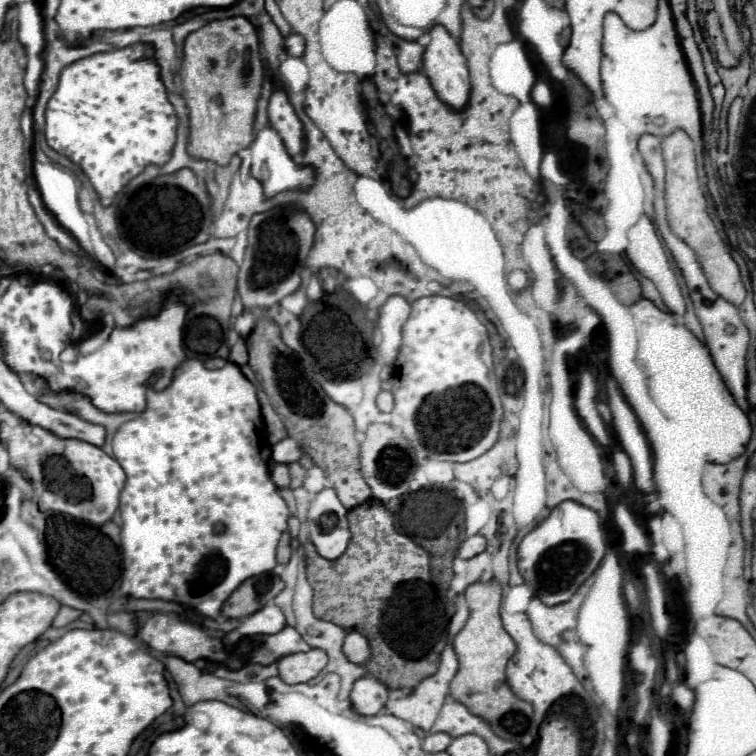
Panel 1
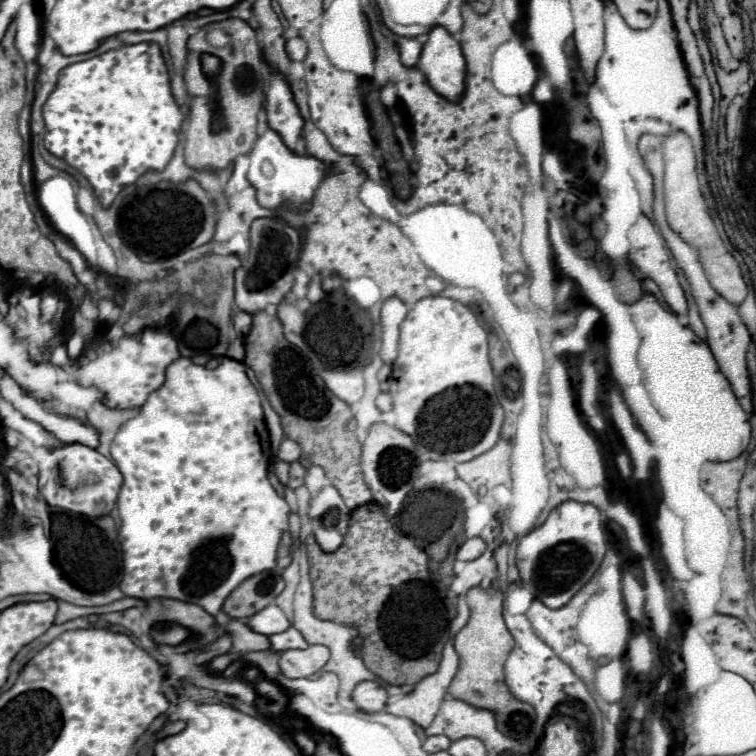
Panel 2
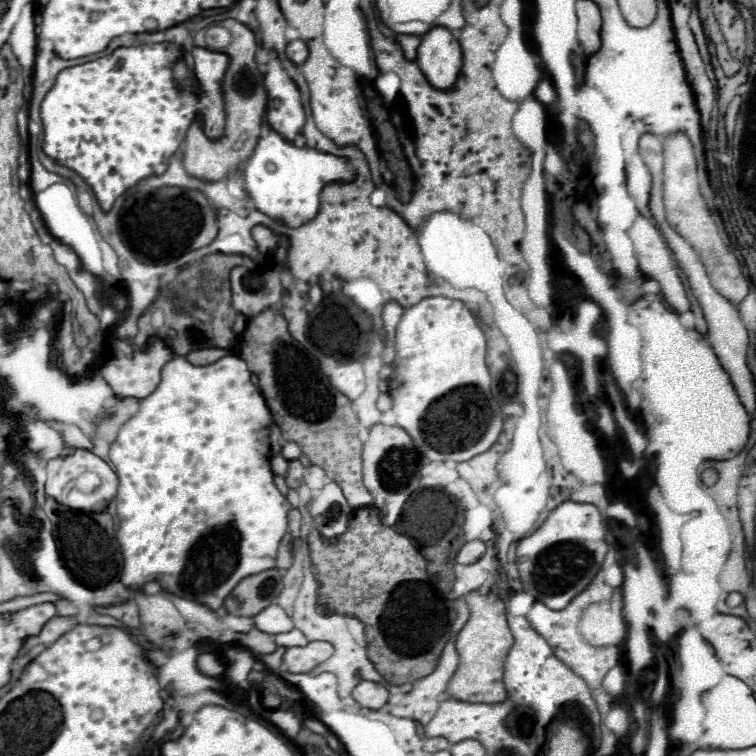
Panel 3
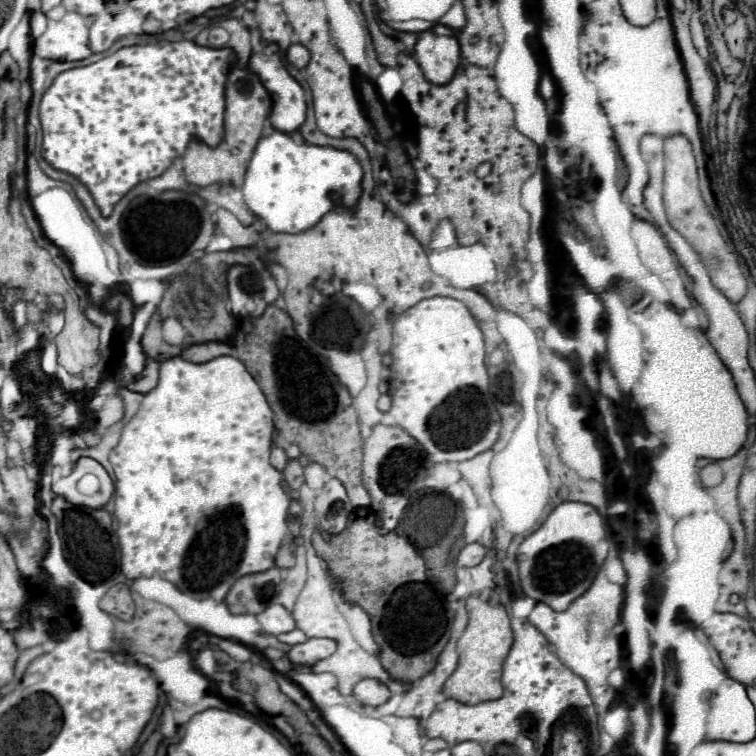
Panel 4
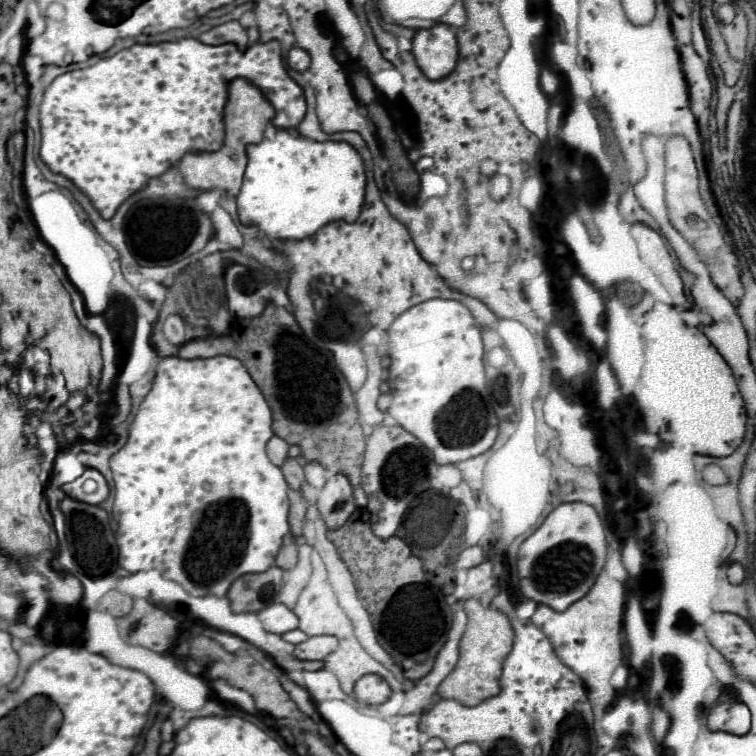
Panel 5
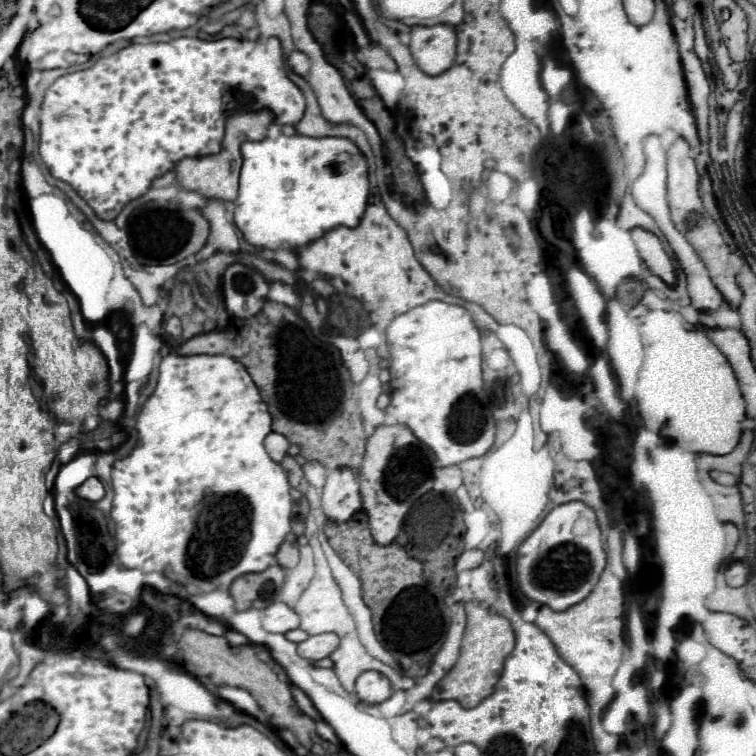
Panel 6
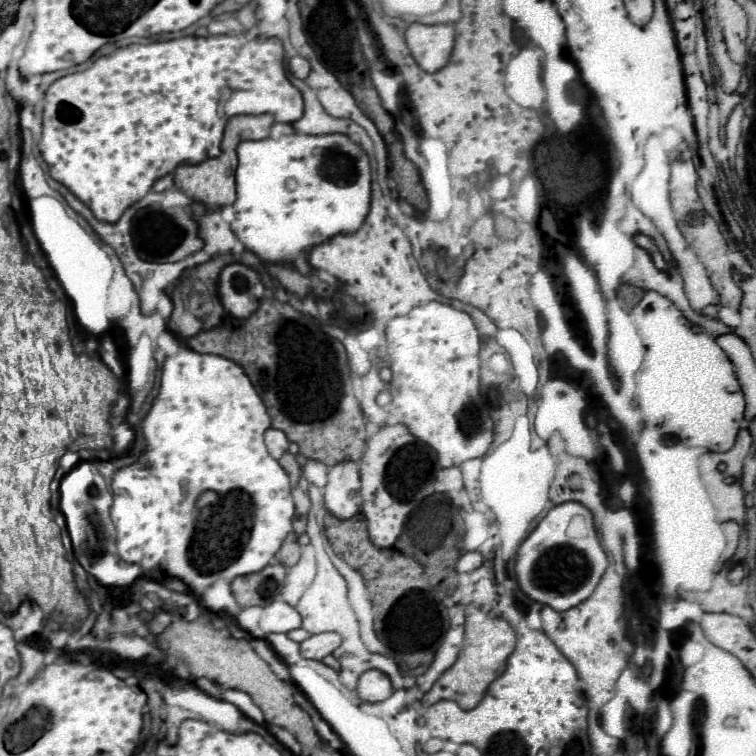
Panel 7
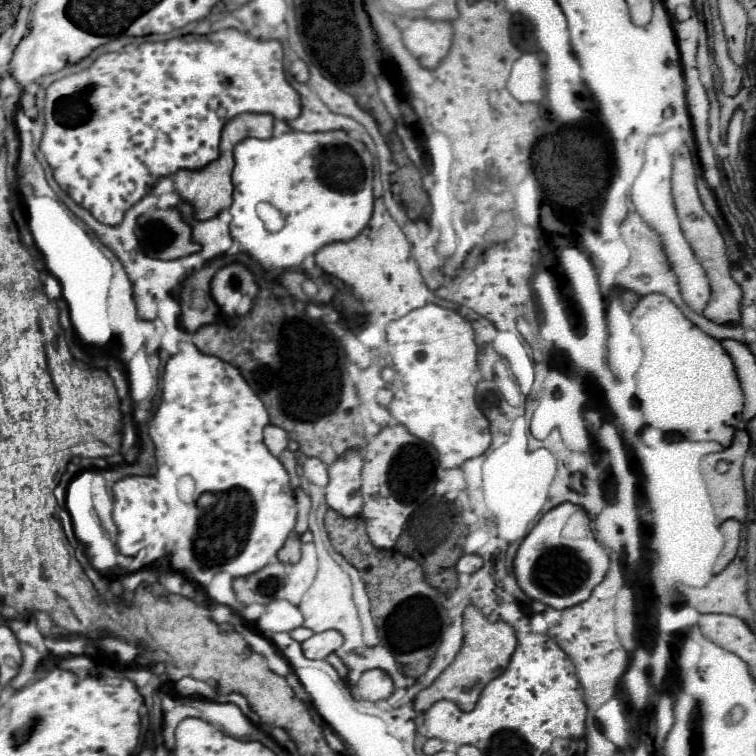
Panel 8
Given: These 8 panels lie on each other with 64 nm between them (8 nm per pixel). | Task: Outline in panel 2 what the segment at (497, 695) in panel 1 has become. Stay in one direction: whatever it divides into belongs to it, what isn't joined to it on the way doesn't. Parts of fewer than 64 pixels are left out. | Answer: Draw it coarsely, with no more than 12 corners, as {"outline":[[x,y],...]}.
{"outline":[[472,588],[452,698],[526,742],[536,712],[504,682],[514,638],[502,592]]}

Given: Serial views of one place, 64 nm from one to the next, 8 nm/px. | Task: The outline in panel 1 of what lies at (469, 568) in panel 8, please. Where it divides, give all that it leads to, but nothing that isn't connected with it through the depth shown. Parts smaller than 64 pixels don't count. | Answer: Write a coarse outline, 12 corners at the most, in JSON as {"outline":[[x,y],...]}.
{"outline":[[470,536],[458,550],[460,558],[474,558],[486,550],[486,538]]}

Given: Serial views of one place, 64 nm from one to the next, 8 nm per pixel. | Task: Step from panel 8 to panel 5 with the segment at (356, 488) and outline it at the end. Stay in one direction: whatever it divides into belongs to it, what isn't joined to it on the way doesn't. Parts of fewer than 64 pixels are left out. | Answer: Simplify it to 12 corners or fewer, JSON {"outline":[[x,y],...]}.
{"outline":[[332,474],[318,496],[328,528],[340,528],[356,510],[352,484]]}

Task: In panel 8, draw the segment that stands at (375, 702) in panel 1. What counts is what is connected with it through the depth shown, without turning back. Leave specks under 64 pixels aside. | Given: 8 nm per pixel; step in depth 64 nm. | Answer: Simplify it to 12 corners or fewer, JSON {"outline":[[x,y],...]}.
{"outline":[[368,670],[356,684],[362,700],[380,702],[394,692],[384,670]]}

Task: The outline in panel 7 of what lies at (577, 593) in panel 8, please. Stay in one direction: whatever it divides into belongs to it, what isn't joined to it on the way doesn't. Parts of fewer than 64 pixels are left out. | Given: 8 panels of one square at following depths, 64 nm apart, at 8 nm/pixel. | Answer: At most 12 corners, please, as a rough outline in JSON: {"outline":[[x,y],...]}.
{"outline":[[554,506],[522,542],[516,580],[526,596],[564,612],[608,568],[596,534],[572,538],[586,516]]}

